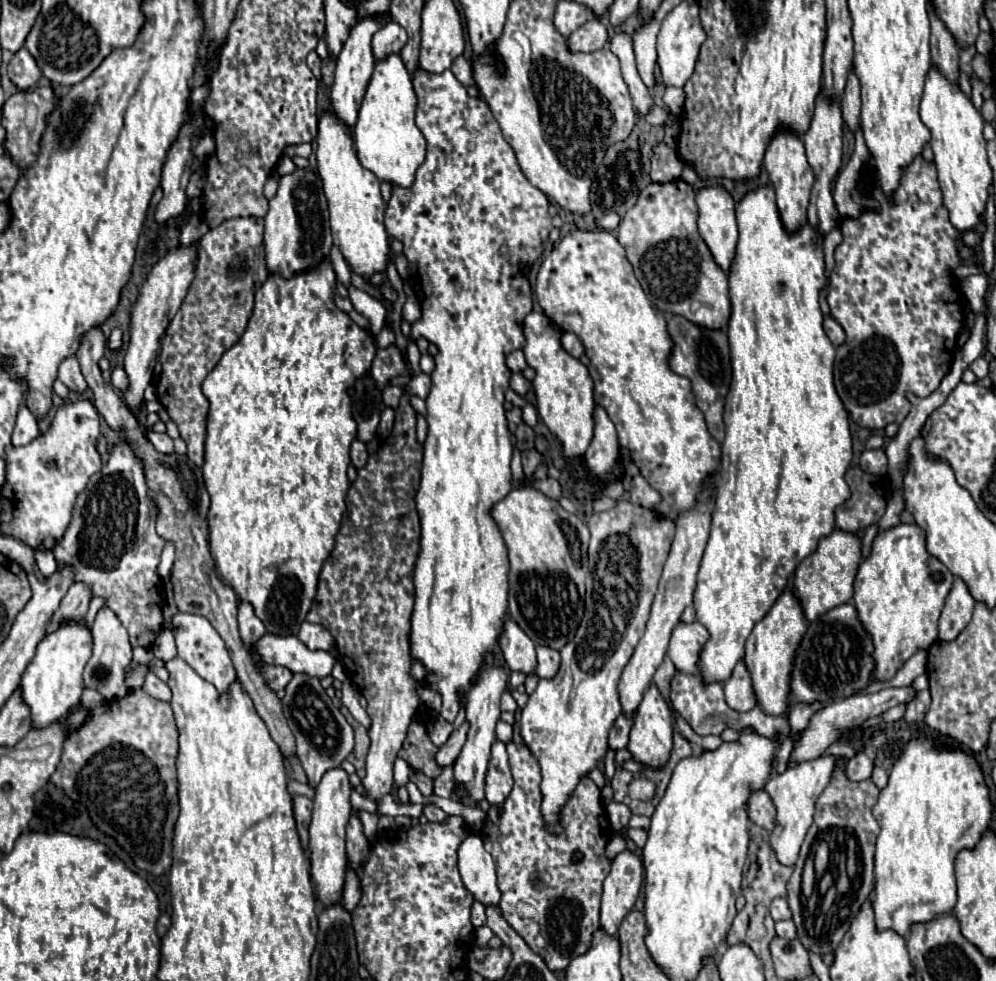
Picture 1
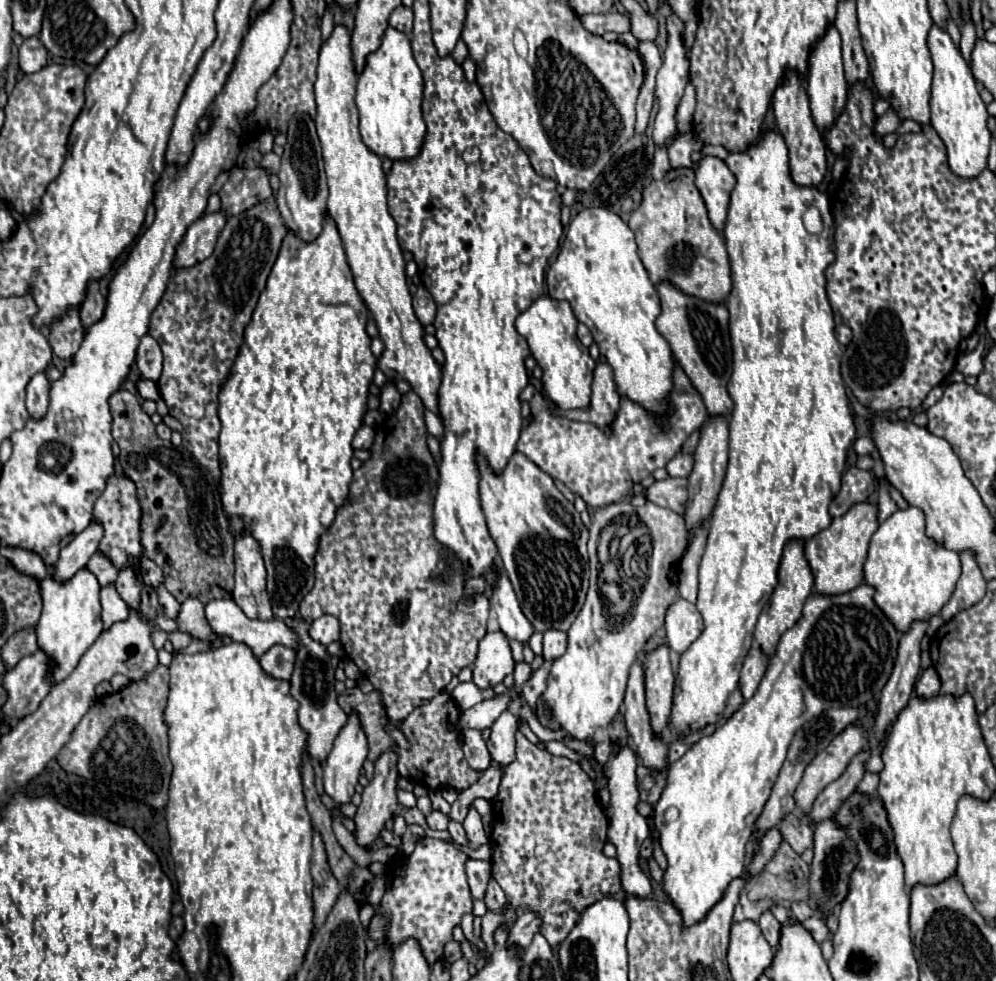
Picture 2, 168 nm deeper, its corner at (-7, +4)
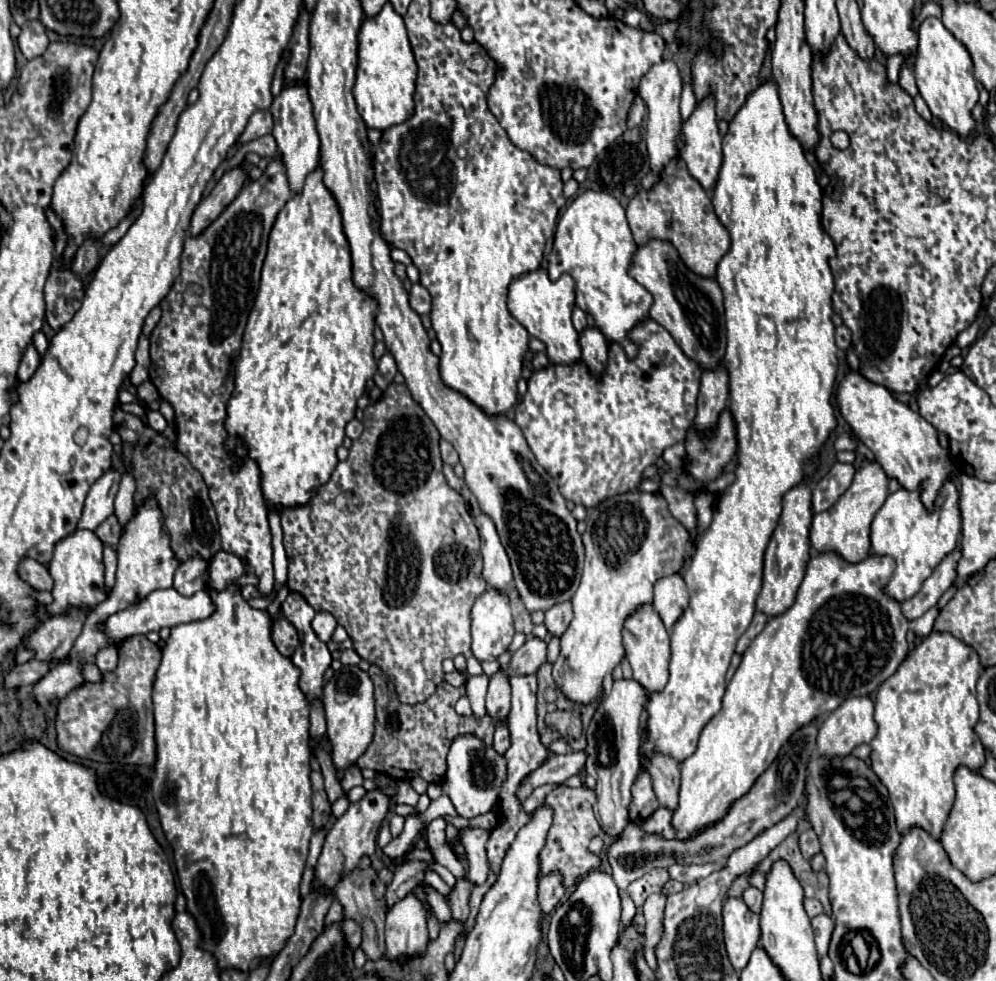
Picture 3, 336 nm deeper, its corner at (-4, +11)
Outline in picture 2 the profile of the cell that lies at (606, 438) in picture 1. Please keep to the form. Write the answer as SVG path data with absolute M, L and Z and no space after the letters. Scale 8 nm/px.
M600 356L596 362L596 368L594 368L594 376L592 376L590 406L584 410L567 411L554 407L553 414L564 416L570 420L592 422L600 428L608 428L608 424L614 420L618 404L620 404L620 396L616 392L612 368L606 364L606 358Z

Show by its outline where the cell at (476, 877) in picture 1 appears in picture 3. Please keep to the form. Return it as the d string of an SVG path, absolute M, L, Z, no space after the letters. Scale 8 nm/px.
M459 735L449 749L447 763L449 763L449 771L441 787L443 787L443 793L449 795L457 813L465 819L473 819L477 815L493 811L499 795L499 785L503 783L503 777L505 777L503 757L495 753L493 747L487 747L483 741L479 741L473 735Z

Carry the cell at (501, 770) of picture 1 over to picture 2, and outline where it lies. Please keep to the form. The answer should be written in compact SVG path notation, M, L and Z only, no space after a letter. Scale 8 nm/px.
M506 710L502 712L494 724L490 726L490 738L488 738L488 750L494 762L500 764L500 768L504 770L512 760L514 760L514 750L516 750L516 742L514 742L514 734L516 734L516 716Z

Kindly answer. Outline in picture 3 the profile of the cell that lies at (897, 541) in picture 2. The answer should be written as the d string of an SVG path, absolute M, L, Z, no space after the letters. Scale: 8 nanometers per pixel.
M947 483L937 501L933 515L919 501L919 493L899 489L887 497L885 505L879 509L877 519L871 523L871 553L887 555L895 559L895 571L885 585L885 593L903 603L923 587L923 581L933 573L933 569L959 545L959 491L955 483Z

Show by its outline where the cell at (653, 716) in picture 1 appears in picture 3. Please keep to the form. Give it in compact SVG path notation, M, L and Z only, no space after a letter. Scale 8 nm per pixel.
M643 605L643 609L635 611L623 627L623 645L625 657L633 667L633 679L647 691L647 695L663 691L667 685L667 661L669 661L669 633L659 621L659 615L651 609L651 605Z

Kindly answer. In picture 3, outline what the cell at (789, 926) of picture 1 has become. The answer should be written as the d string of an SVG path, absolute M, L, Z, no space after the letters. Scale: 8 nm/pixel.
M825 913L817 915L811 919L813 931L815 931L815 945L817 945L817 953L819 957L823 957L827 953L829 947L829 939L831 939L831 931L833 931L833 919Z

